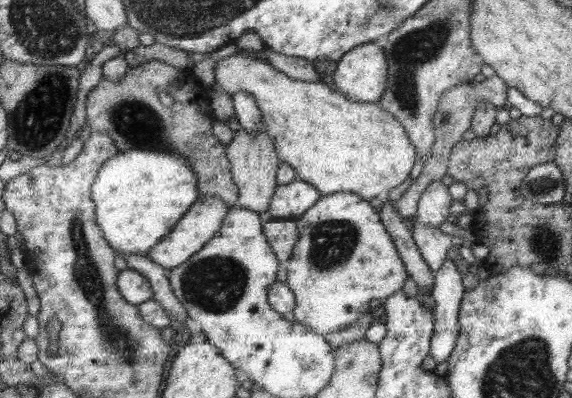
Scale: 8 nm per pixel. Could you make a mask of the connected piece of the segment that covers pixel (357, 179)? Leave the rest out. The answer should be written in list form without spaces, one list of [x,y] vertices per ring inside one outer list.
[[[238,52],[218,60],[214,65],[216,83],[231,96],[240,91],[254,95],[262,111],[262,121],[268,135],[275,140],[280,161],[293,167],[296,178],[304,180],[323,193],[323,196],[349,192],[365,200],[387,193],[410,177],[416,156],[416,146],[405,131],[404,124],[379,103],[350,100],[323,82],[294,79],[273,67],[269,62]]]

